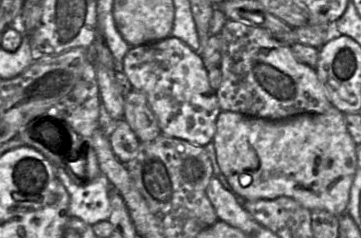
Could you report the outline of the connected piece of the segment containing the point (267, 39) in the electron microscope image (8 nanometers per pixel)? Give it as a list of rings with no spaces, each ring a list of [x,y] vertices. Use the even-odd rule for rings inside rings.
[[[228,19],[215,36],[220,40],[221,50],[221,83],[215,93],[222,111],[280,120],[300,114],[322,114],[333,106],[315,69],[299,62],[291,50],[291,45],[276,40],[267,30]]]

